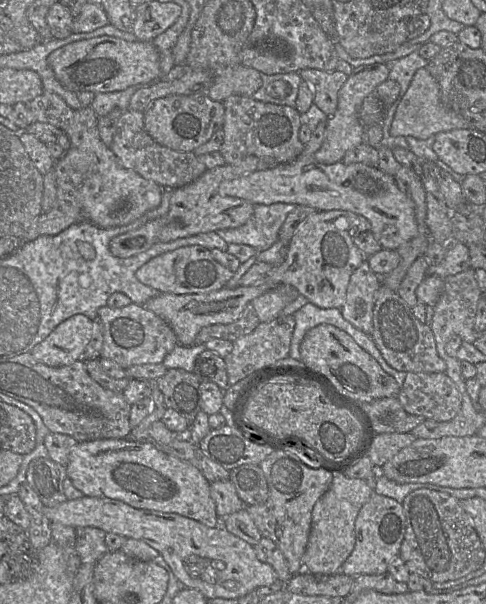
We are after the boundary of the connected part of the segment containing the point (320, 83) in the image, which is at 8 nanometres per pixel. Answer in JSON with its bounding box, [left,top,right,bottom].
[301,69,348,116]

